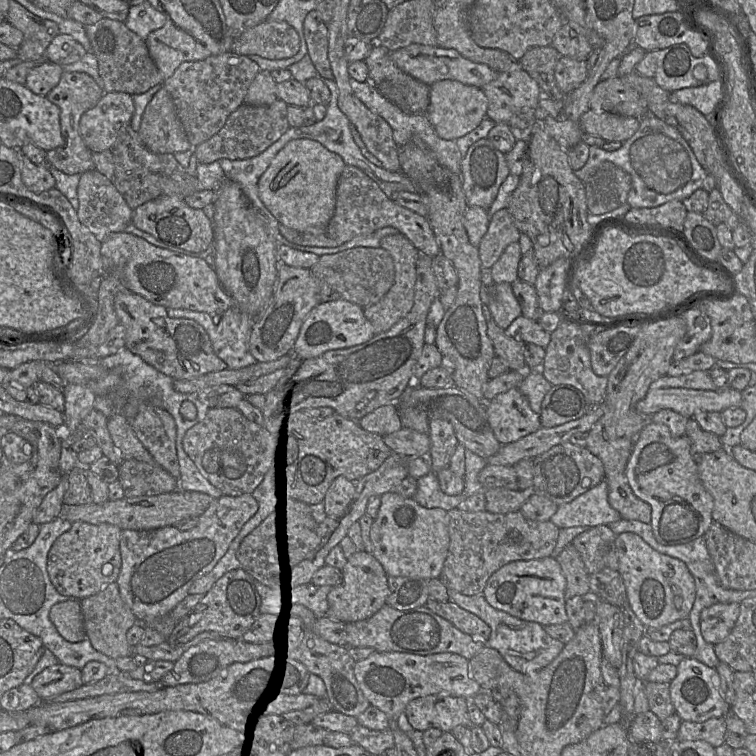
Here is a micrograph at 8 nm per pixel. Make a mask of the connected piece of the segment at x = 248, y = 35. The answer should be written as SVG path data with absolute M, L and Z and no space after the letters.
M264 20L234 38L231 52L267 59L283 59L295 55L300 48L297 31L285 21Z

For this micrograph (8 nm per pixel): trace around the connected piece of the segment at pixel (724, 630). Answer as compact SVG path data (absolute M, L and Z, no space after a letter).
M716 603L700 614L703 638L713 645L724 641L732 631L740 612L740 603Z

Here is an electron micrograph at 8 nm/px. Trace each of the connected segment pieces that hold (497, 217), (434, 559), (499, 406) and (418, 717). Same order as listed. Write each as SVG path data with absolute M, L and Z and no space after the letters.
M507 208L495 212L478 247L482 267L491 269L509 244L519 242L520 235Z
M394 491L381 496L381 506L371 529L373 555L390 577L411 577L431 580L440 578L448 556L450 536L448 512L442 508L428 509L413 498Z
M518 387L486 403L489 424L502 445L515 442L542 427L540 415L532 410L527 397Z
M433 694L410 701L404 712L414 730L438 728L451 732L459 725L472 726L468 713L469 702L464 697Z

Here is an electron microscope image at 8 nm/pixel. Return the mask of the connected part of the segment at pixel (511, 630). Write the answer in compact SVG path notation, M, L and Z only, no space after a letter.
M448 589L448 593L452 602L475 614L489 625L491 635L486 645L496 649L504 660L520 673L529 674L546 667L560 654L565 646L563 642L552 638L541 624L522 620L494 608L488 603L483 593L468 596L453 589Z

